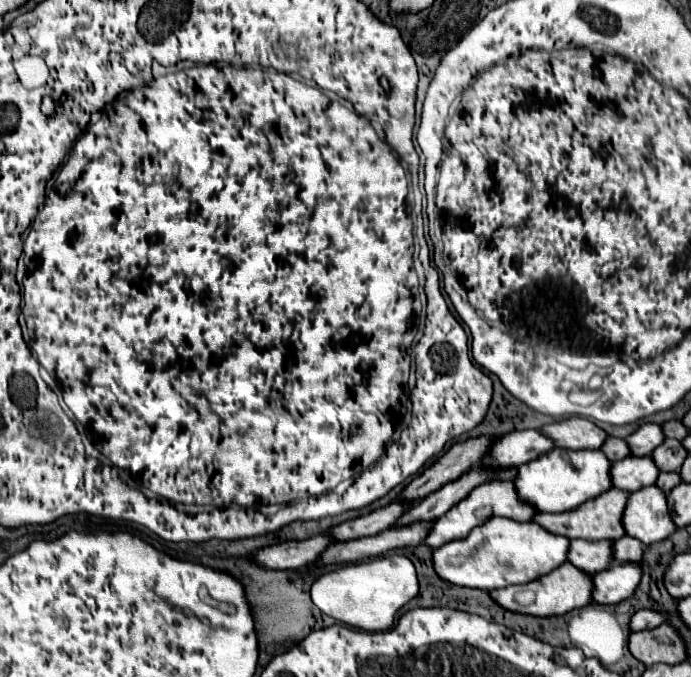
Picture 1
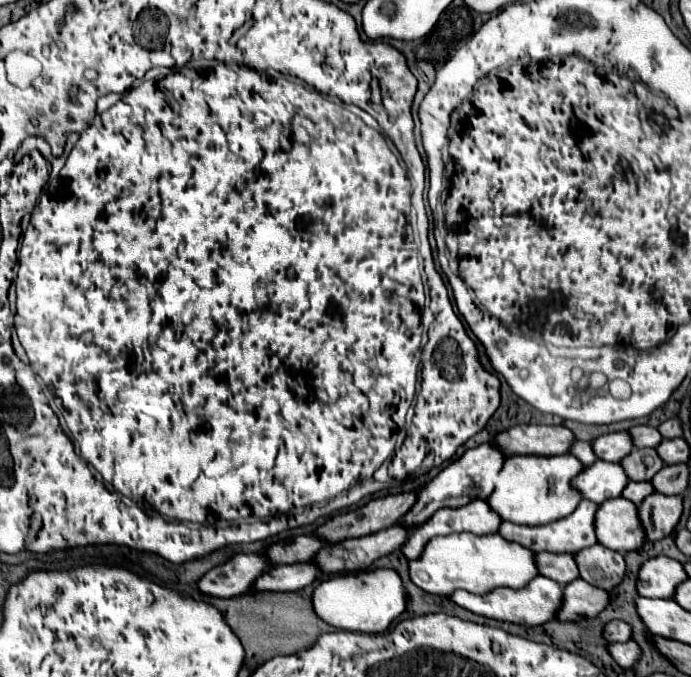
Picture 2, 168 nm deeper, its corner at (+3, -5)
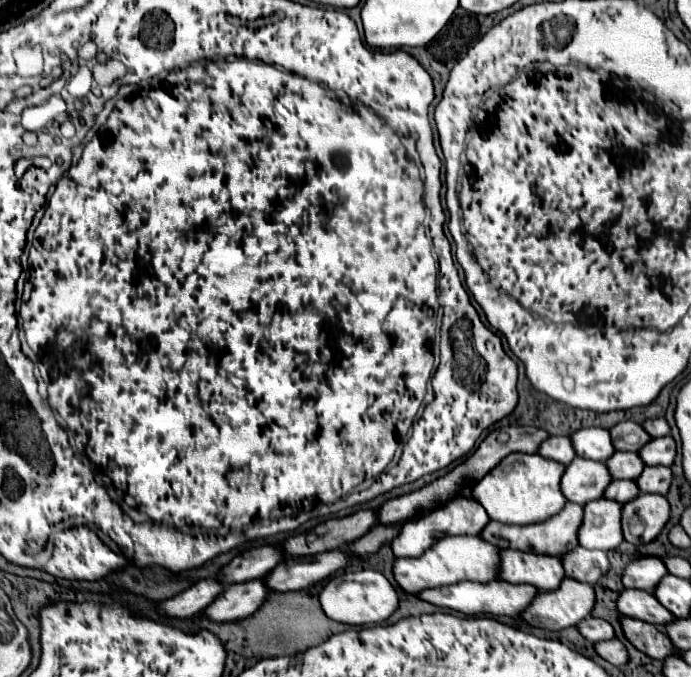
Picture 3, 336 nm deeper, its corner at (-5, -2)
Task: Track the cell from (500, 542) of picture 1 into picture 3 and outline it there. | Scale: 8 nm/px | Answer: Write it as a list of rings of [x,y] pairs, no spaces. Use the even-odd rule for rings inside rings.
[[[460,535],[460,537],[444,537],[440,539],[426,555],[422,557],[402,557],[394,559],[392,563],[392,575],[396,583],[406,591],[406,593],[418,593],[428,587],[442,587],[442,585],[454,585],[458,581],[480,581],[486,583],[486,579],[496,579],[496,573],[492,571],[498,567],[498,547],[482,543],[482,539],[472,537],[472,535]]]

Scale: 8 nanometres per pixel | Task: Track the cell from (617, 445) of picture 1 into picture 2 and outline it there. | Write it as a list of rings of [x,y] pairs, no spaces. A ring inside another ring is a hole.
[[[576,440],[576,442],[574,442],[574,450],[570,450],[570,454],[578,456],[584,466],[592,466],[592,464],[598,460],[592,444],[590,444],[590,442],[582,442],[582,440]]]

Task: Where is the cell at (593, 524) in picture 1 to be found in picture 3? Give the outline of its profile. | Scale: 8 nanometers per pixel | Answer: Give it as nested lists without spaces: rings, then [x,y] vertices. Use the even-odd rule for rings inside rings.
[[[566,503],[560,513],[534,525],[502,525],[498,521],[490,521],[480,531],[480,537],[486,543],[496,545],[500,549],[520,549],[520,551],[538,551],[546,555],[562,555],[570,547],[578,547],[578,537],[576,537],[578,523],[582,523],[582,505]]]

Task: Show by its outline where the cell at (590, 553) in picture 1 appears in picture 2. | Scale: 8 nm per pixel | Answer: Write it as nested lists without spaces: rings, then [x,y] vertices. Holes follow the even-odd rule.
[[[540,552],[538,554],[538,570],[546,578],[554,578],[556,582],[562,582],[564,586],[578,578],[578,562],[574,554],[552,554],[552,552]]]

